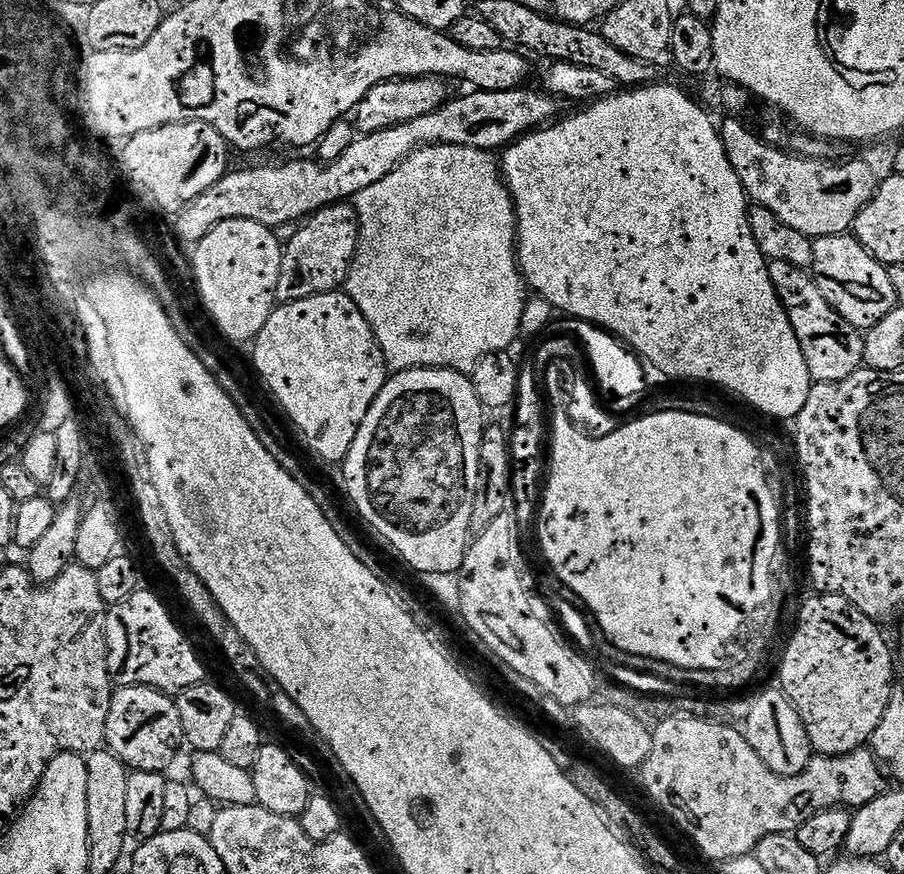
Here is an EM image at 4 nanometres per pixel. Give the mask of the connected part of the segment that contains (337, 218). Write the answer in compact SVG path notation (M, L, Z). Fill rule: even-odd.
M340 202L317 210L287 245L284 272L298 272L308 278L307 295L317 296L337 291L347 281L352 260L356 256L357 242L360 240L359 220L353 205Z

